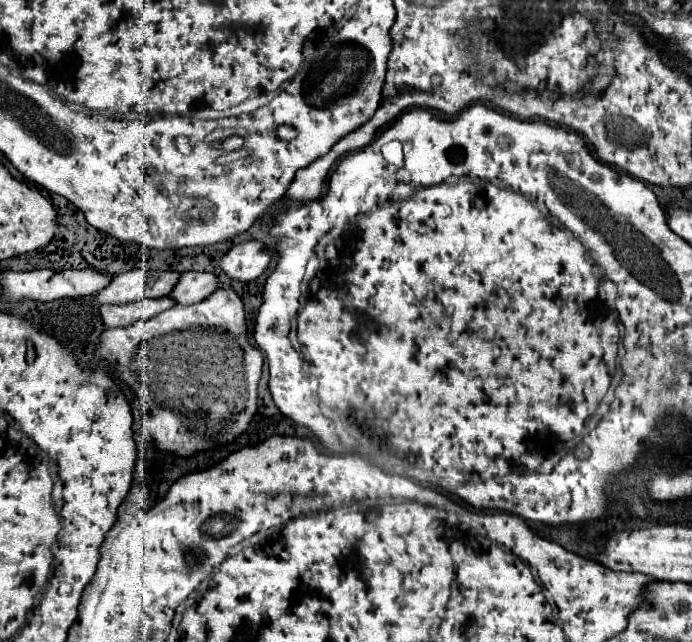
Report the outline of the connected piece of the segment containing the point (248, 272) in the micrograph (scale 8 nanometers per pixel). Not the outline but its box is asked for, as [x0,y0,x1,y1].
[220,240,272,282]

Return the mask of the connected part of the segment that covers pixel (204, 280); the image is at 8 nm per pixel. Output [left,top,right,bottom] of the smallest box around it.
[168,272,218,306]

